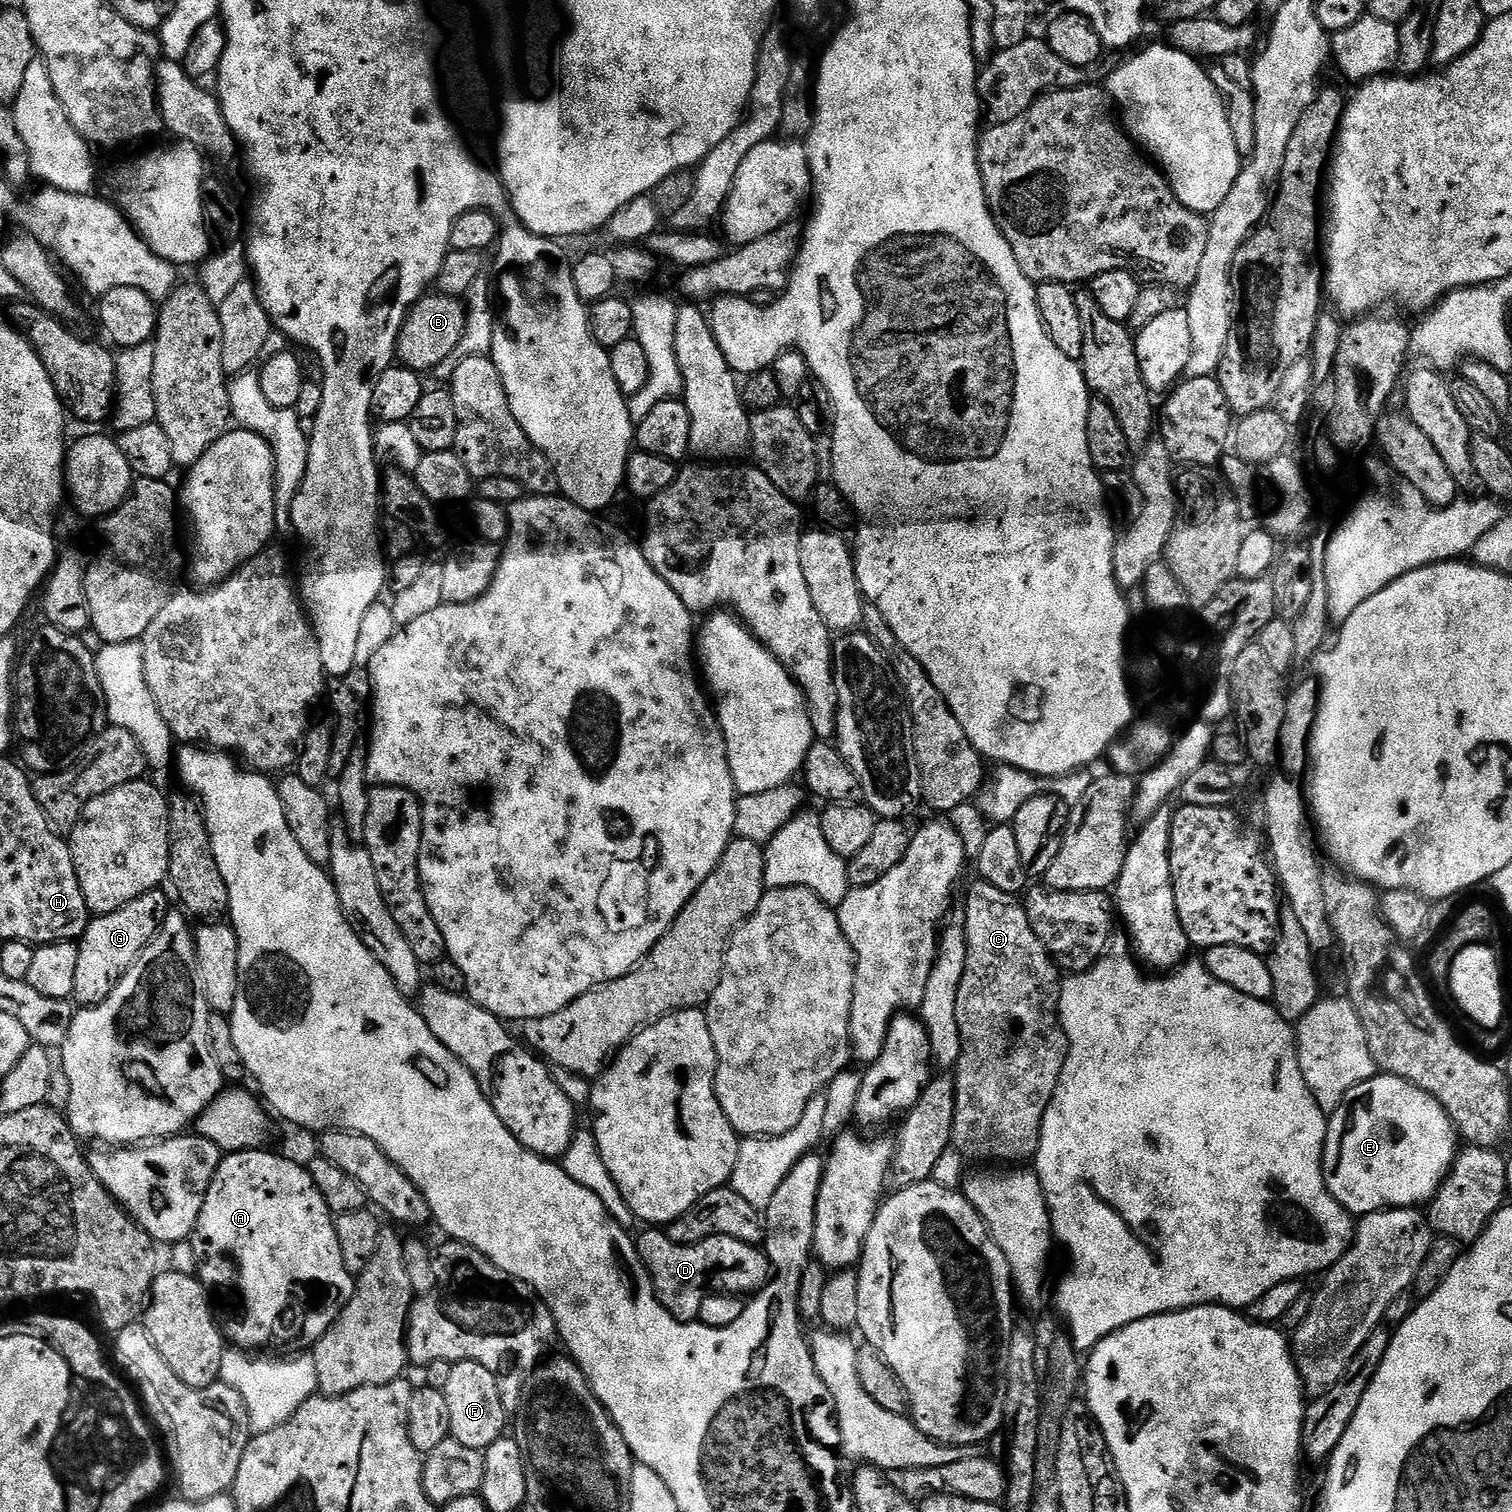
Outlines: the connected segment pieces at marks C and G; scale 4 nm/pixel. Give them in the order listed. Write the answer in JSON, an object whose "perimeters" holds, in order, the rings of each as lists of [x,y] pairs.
{"perimeters":[[[[977,879],[976,885],[968,892],[964,900],[964,937],[966,938],[966,970],[962,974],[962,982],[958,986],[957,1020],[961,1031],[961,1054],[954,1065],[956,1101],[954,1102],[953,1128],[951,1147],[955,1148],[965,1161],[972,1160],[1005,1160],[1005,1165],[1012,1166],[1015,1160],[1031,1161],[1038,1150],[1040,1141],[1040,1123],[1052,1100],[1054,1090],[1058,1086],[1060,1071],[1064,1065],[1062,1051],[1062,1029],[1060,1027],[1060,986],[1062,976],[1051,956],[1038,942],[1034,930],[1030,926],[1028,916],[1023,907],[1010,894],[1002,890],[994,890],[985,880]]],[[[147,892],[134,898],[134,902],[126,902],[126,906],[110,914],[92,916],[89,919],[86,930],[78,941],[78,970],[74,974],[74,990],[71,994],[71,999],[80,1008],[93,1008],[106,1002],[106,998],[110,998],[118,982],[122,982],[122,978],[134,966],[134,962],[138,962],[138,958],[160,931],[164,919],[168,917],[169,893],[165,892]]]]}

